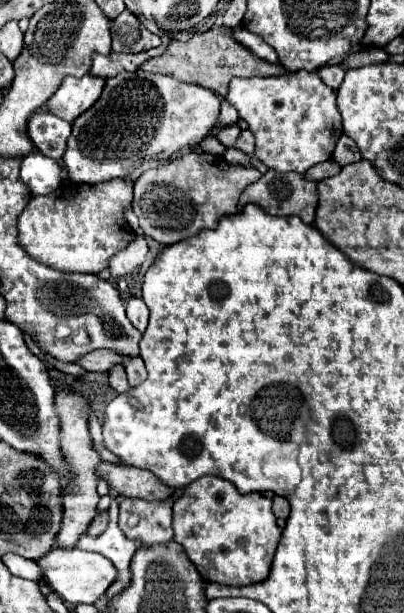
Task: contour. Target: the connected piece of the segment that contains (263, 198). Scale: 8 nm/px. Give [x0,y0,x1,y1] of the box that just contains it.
[239,169,317,225]

